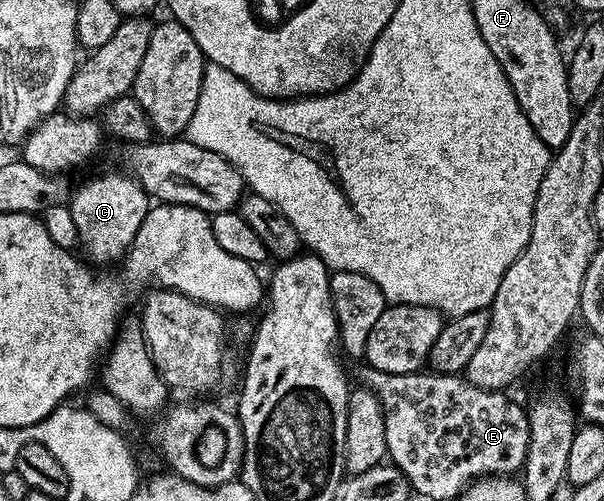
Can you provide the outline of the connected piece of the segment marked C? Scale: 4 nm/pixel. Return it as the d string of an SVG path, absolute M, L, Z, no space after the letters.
M118 171L93 177L78 189L76 186L67 204L80 248L85 248L84 256L94 266L109 267L129 252L139 227L143 227L143 219L149 214L151 198L136 179Z

